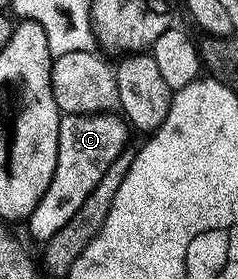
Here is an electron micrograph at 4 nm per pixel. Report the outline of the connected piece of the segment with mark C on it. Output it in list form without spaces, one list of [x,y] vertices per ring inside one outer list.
[[[101,113],[99,115],[64,115],[58,129],[58,161],[50,189],[38,201],[34,213],[28,216],[26,226],[37,241],[54,237],[74,213],[82,206],[82,201],[90,197],[90,189],[102,181],[102,173],[129,146],[130,127],[119,114]]]

